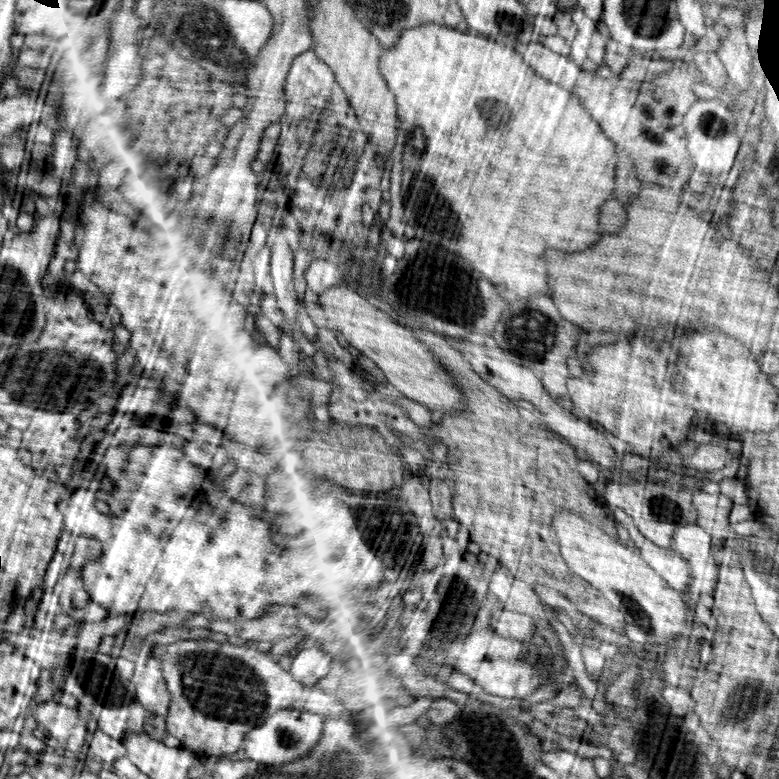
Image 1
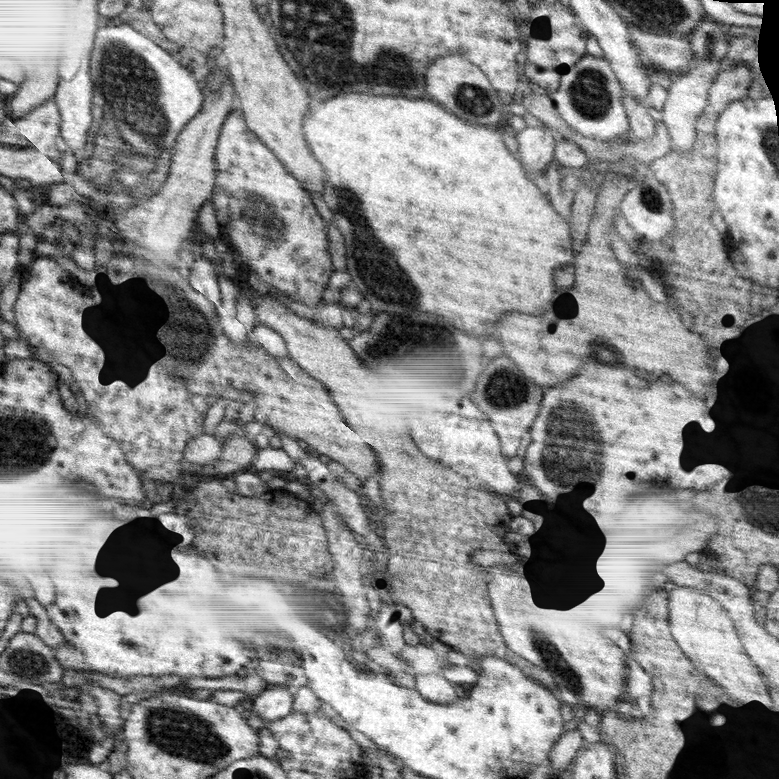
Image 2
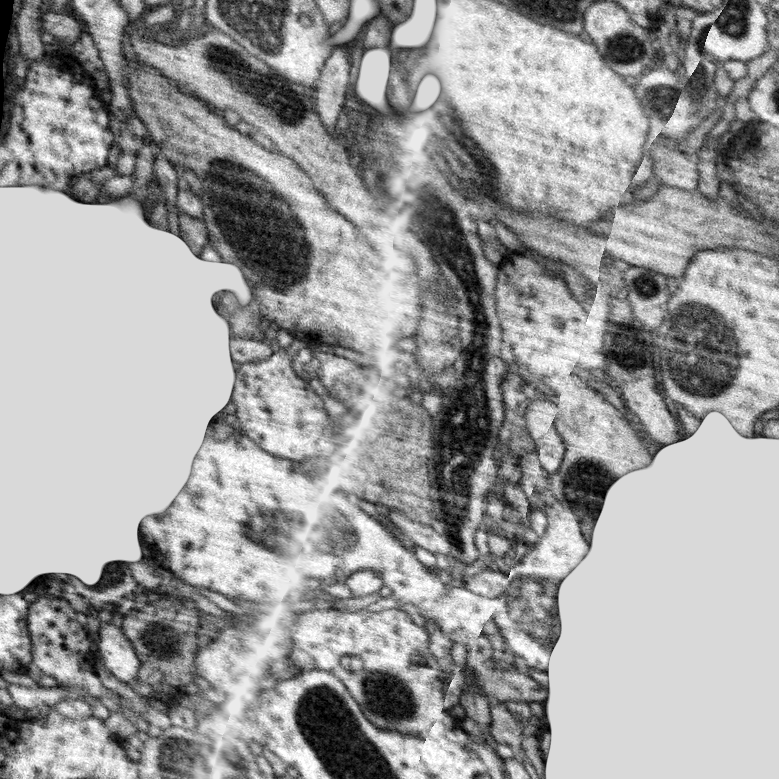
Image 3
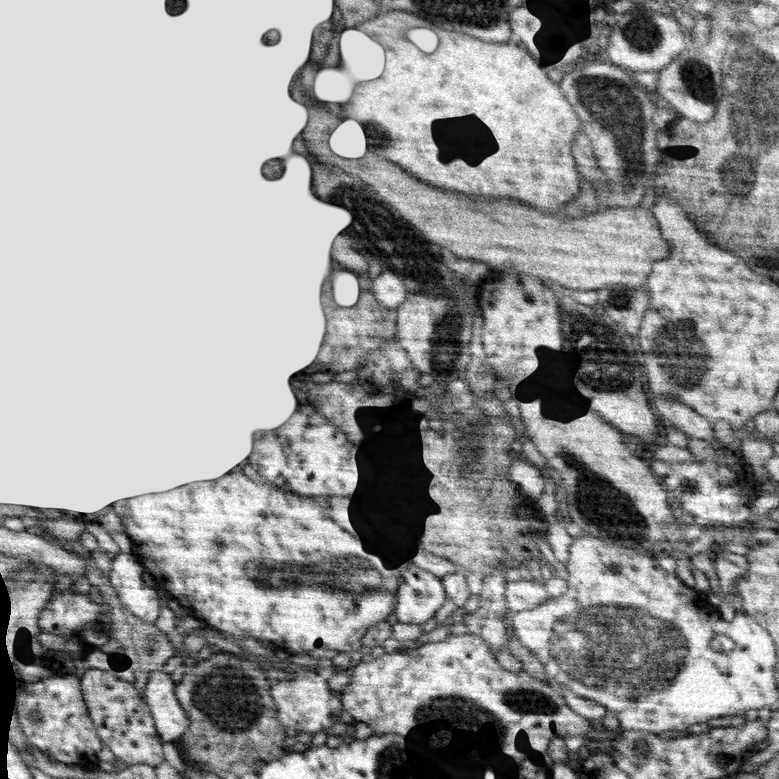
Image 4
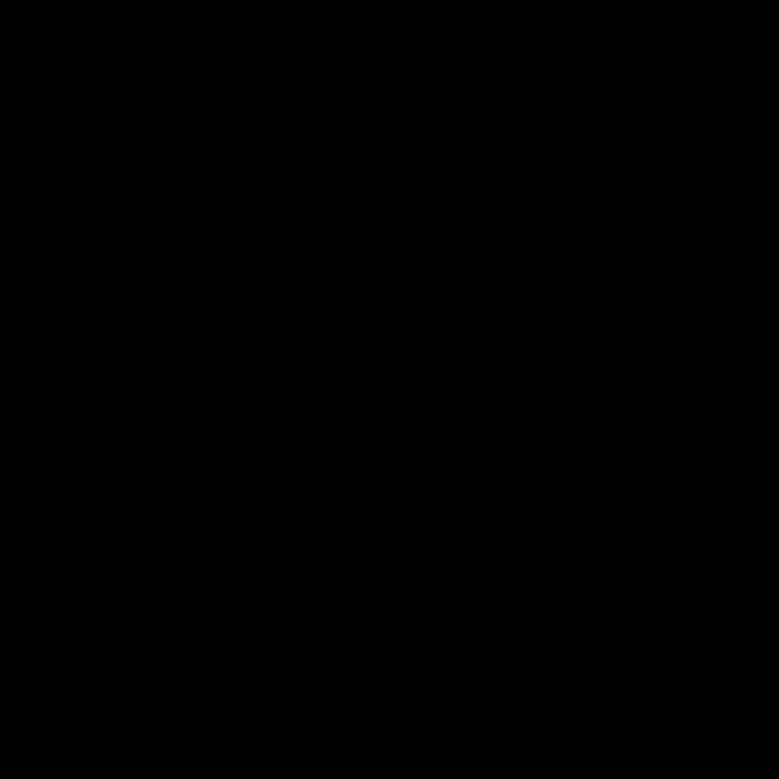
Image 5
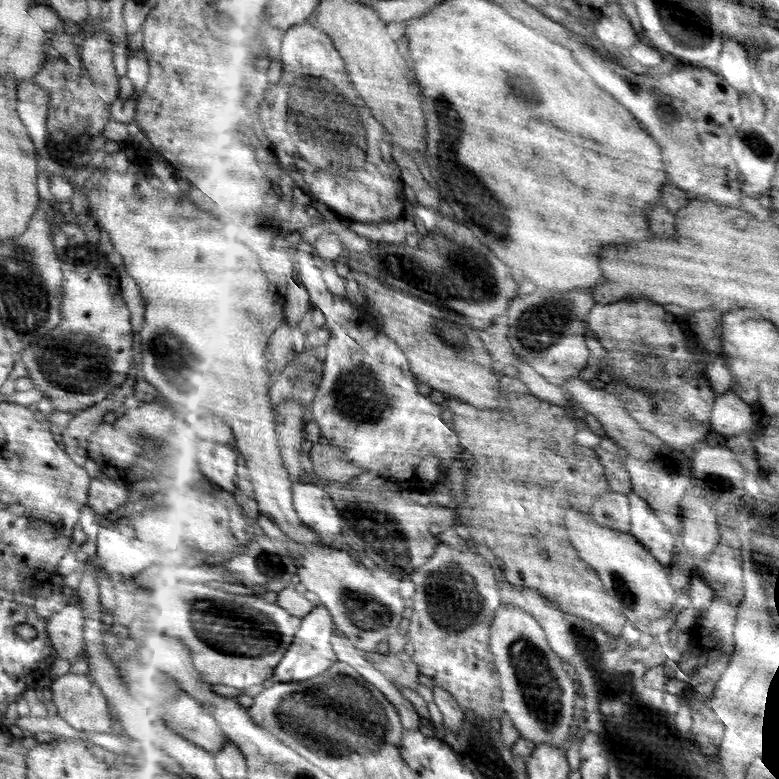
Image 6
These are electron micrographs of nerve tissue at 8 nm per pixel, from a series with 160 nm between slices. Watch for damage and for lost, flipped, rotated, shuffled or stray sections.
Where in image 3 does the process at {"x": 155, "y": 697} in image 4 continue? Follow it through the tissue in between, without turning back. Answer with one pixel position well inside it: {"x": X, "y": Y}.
{"x": 116, "y": 652}

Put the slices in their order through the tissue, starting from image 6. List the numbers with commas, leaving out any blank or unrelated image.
6, 1, 2, 3, 4

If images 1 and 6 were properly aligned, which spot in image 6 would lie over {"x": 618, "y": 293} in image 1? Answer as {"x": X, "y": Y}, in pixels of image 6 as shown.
{"x": 650, "y": 268}

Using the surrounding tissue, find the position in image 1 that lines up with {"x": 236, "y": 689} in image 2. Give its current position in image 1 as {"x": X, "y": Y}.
{"x": 282, "y": 643}

